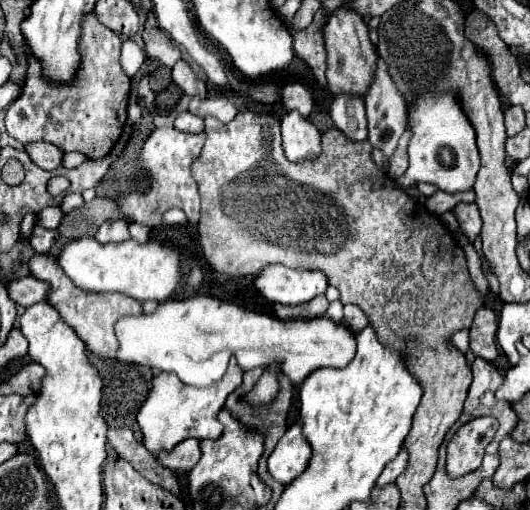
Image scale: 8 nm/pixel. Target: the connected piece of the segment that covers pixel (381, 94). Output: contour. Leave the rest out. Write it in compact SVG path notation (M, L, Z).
M379 61L375 81L365 97L365 109L369 121L369 143L381 149L387 159L393 157L397 141L405 131L407 109L395 83L391 83L387 67L383 67L383 61Z

